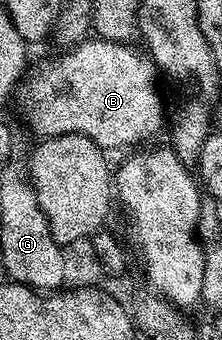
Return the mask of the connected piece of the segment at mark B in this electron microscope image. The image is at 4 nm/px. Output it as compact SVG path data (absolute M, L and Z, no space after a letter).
M89 37L84 40L84 42L79 43L77 47L69 47L67 49L61 50L59 53L60 55L56 55L53 57L52 60L49 61L49 63L40 63L37 65L36 68L29 70L27 74L23 76L22 82L19 84L18 87L18 99L20 95L20 111L22 114L24 114L24 119L26 122L29 123L30 126L33 127L34 130L37 131L37 136L40 137L51 137L54 135L81 135L82 137L90 137L90 141L94 141L95 143L98 144L99 147L103 147L105 149L111 149L111 147L128 147L131 148L133 145L131 143L136 143L139 141L139 139L144 139L147 137L147 135L156 135L159 133L160 130L163 129L165 130L166 127L166 113L164 117L164 99L162 96L160 96L160 91L158 88L156 88L156 77L158 78L158 70L156 67L156 64L152 62L152 60L149 58L147 54L143 50L140 51L135 51L135 46L126 44L126 43L111 43L110 41L106 41L105 39L101 39L99 37Z

